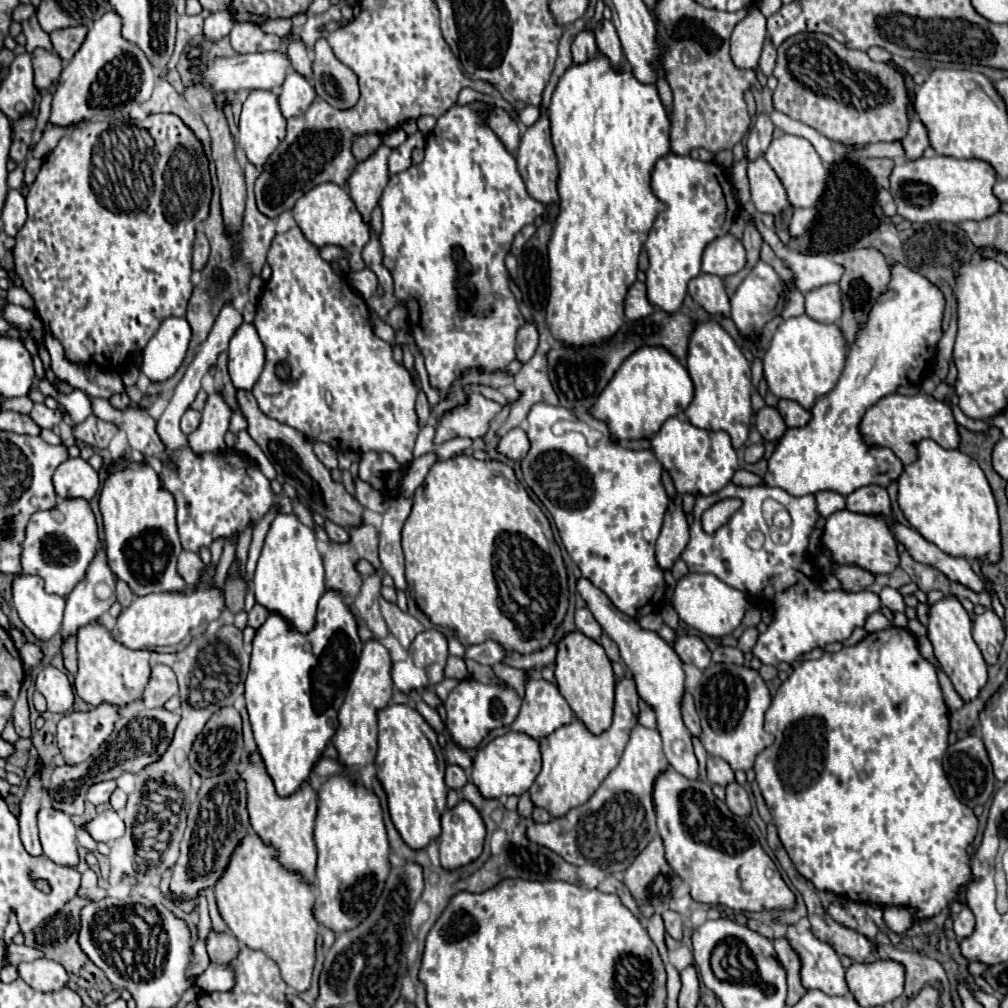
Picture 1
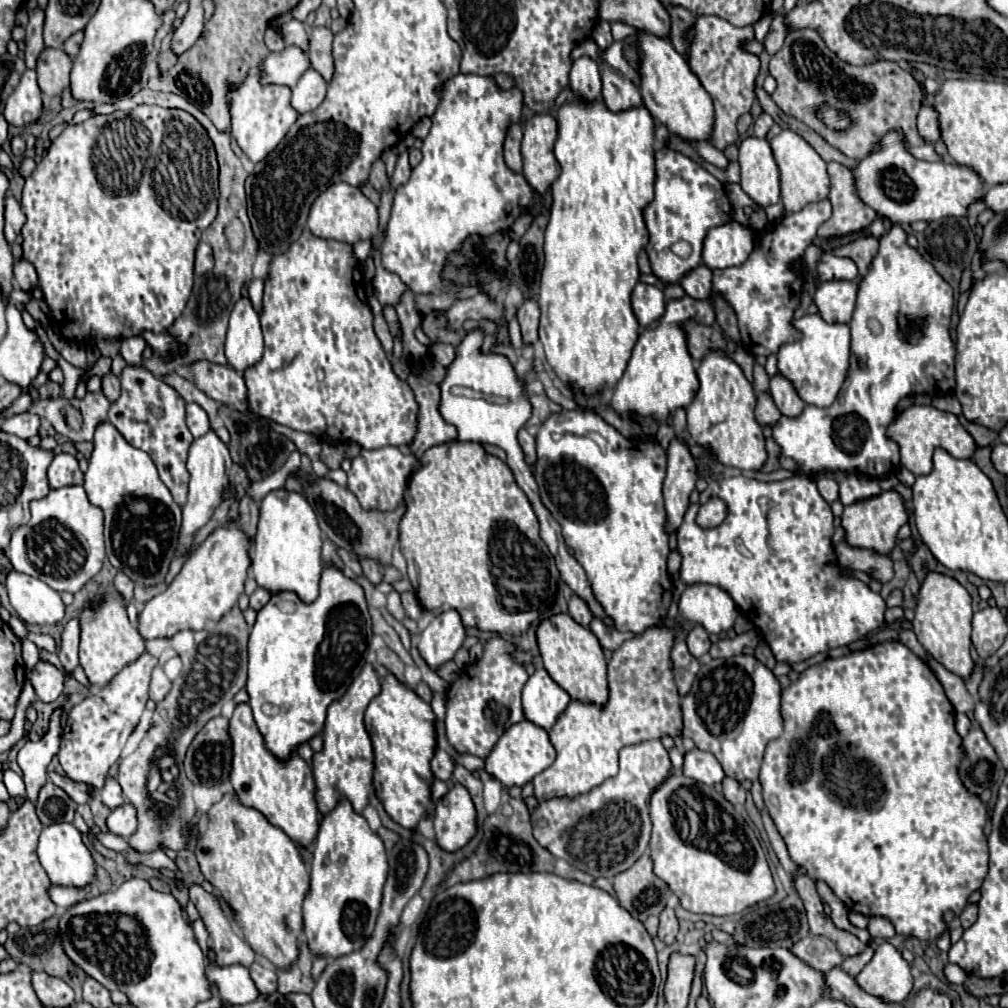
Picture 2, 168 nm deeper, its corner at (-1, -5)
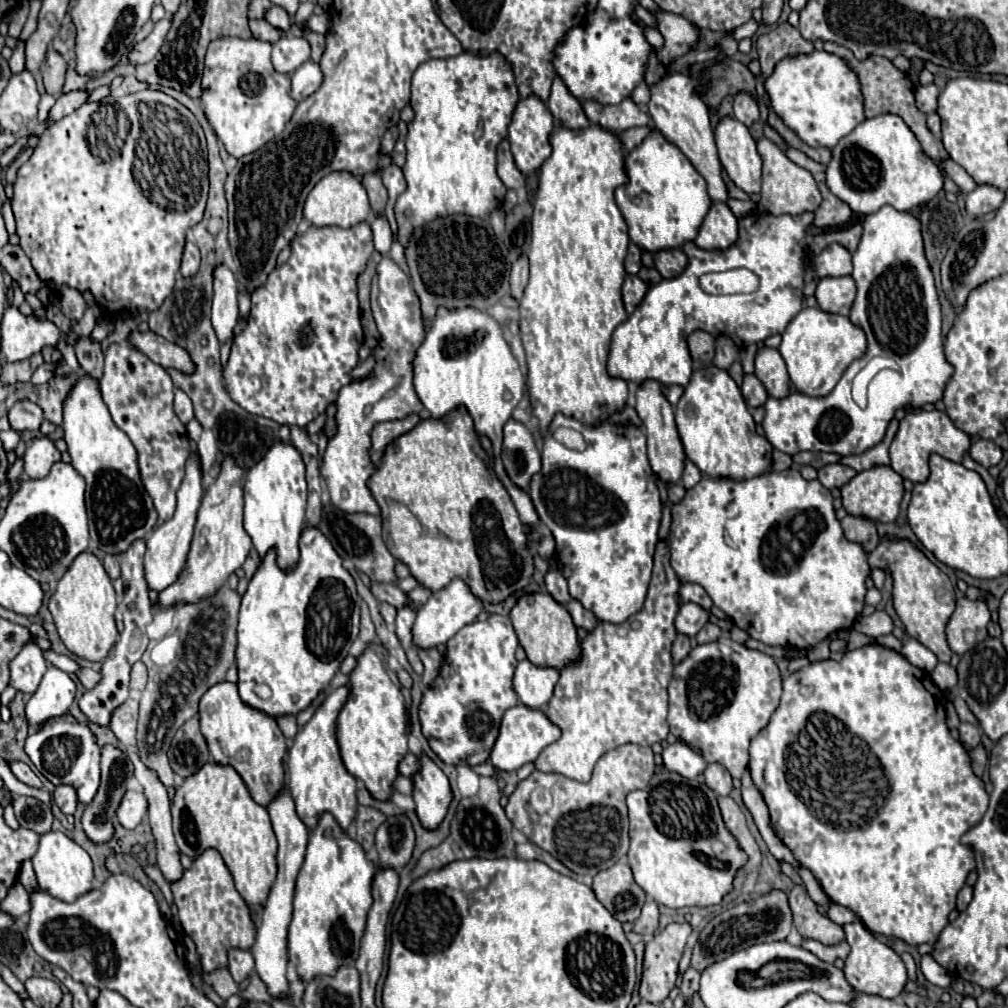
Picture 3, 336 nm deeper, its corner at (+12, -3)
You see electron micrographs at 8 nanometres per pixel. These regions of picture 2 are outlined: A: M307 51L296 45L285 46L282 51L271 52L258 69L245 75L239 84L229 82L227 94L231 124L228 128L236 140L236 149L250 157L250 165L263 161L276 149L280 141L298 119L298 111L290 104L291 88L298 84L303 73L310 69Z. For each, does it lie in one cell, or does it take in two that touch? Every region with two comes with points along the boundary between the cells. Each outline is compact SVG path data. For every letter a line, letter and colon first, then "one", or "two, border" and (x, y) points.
A: two, border (258, 68), (262, 73), (261, 80), (264, 83), (285, 84), (290, 88)

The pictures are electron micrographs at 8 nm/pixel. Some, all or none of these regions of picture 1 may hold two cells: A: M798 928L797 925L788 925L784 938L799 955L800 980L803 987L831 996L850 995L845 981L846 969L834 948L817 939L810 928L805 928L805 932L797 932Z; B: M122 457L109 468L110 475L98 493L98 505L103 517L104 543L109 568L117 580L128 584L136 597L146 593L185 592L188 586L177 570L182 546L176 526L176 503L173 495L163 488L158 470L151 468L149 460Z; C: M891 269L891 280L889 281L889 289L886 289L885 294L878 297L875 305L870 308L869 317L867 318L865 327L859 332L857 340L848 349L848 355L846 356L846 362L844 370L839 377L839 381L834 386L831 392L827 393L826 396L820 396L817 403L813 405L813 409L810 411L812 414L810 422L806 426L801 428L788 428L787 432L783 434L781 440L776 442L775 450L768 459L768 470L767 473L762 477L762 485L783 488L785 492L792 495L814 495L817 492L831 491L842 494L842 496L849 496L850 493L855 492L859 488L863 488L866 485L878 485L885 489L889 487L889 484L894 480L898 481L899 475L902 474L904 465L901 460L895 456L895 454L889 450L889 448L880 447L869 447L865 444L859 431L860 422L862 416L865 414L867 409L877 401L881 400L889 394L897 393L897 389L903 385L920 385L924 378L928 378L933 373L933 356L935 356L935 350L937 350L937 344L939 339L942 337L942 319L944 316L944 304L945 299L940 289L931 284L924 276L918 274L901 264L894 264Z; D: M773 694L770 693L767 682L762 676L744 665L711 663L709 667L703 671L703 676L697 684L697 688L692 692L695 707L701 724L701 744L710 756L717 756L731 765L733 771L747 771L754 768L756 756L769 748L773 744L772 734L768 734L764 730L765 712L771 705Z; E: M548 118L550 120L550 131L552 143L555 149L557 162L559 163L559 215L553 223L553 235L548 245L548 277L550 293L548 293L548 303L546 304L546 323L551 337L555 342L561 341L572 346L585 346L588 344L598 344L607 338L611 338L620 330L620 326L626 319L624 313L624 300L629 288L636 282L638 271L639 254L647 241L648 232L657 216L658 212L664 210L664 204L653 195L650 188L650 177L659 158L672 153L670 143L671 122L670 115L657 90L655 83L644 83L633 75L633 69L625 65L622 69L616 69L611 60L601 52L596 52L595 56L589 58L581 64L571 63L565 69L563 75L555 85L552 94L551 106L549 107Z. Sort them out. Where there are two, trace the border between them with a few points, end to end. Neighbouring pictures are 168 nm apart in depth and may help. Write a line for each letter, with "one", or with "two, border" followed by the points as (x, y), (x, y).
A: one
B: one
C: one
D: one
E: one

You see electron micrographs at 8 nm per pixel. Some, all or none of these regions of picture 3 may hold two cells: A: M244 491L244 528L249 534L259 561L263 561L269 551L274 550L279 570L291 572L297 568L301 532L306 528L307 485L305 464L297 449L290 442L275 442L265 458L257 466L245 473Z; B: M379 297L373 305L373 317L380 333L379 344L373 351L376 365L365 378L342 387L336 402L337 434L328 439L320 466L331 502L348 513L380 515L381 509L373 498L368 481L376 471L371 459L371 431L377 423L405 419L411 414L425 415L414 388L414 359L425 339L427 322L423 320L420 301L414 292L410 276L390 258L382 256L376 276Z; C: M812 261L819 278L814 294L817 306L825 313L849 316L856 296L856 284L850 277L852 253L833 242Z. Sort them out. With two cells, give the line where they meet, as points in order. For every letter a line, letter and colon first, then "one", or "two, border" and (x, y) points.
A: one
B: one
C: two, border (849, 276), (844, 274), (841, 276), (825, 276), (819, 279)

